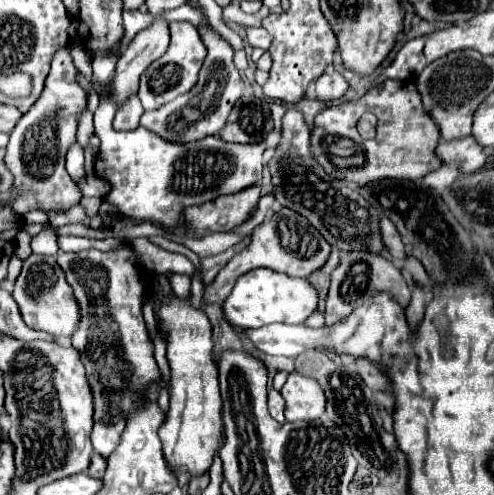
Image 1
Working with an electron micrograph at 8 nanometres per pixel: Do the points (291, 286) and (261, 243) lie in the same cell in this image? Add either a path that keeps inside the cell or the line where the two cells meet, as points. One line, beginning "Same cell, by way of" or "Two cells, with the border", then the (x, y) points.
Two cells, with the border (222, 304), (230, 296), (236, 281), (242, 275), (252, 271), (252, 269), (268, 268), (290, 274), (292, 277), (307, 279)

